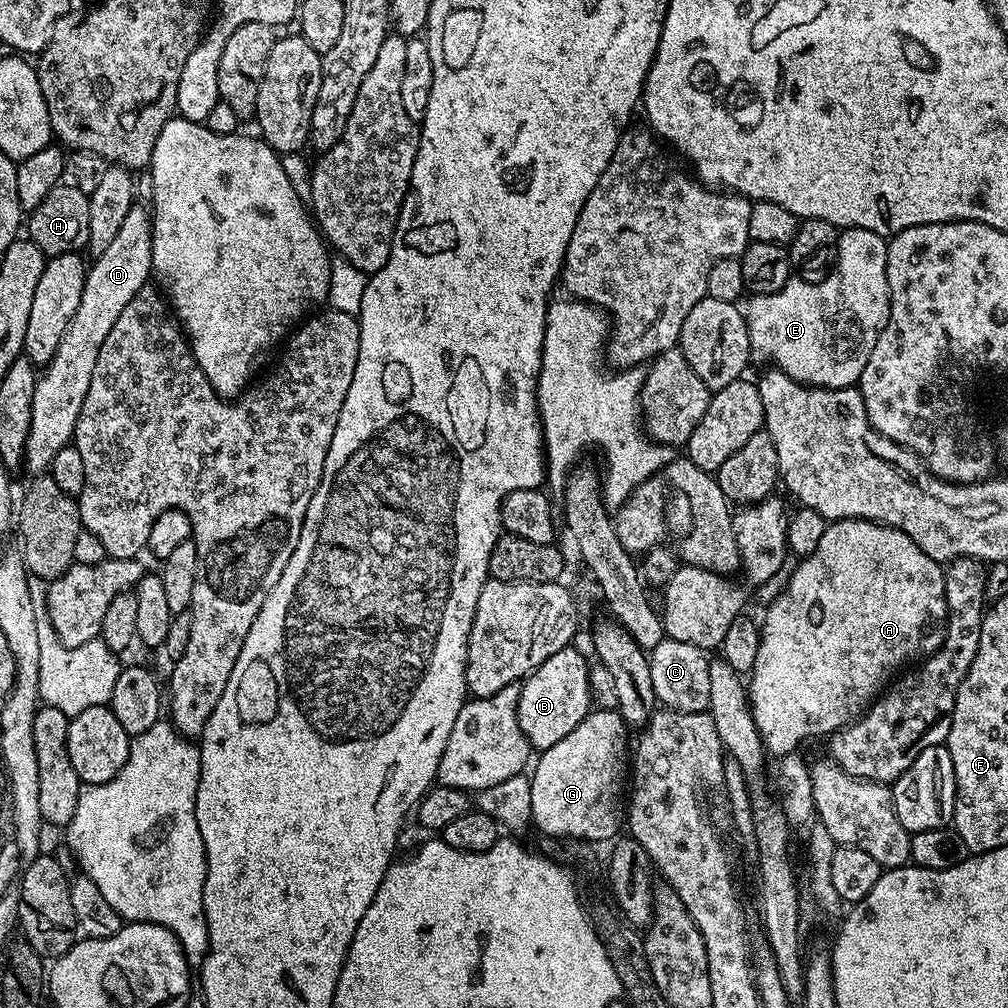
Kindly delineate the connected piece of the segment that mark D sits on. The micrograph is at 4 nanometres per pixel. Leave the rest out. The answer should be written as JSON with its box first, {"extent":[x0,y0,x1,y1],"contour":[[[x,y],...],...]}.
{"extent":[24,206,152,473],"contour":[[[134,206],[122,221],[114,242],[91,261],[84,277],[82,302],[78,302],[78,310],[74,310],[74,318],[62,336],[54,358],[39,373],[30,406],[30,430],[24,451],[27,471],[47,473],[56,455],[67,444],[69,447],[73,443],[78,414],[82,402],[86,402],[86,390],[90,390],[94,362],[98,362],[98,350],[102,350],[106,334],[110,334],[114,322],[118,322],[118,314],[126,310],[126,302],[146,287],[152,275],[152,218],[147,207]]]}

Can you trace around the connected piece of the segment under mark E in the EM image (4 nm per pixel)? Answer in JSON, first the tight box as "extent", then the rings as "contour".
{"extent":[743,228,892,388],"contour":[[[846,228],[840,233],[840,239],[834,245],[836,252],[836,265],[832,268],[829,276],[824,276],[821,280],[816,280],[811,284],[808,280],[796,280],[790,278],[782,290],[774,294],[762,294],[761,296],[749,295],[748,308],[743,309],[744,321],[748,327],[748,337],[752,347],[751,359],[761,360],[764,366],[775,366],[779,372],[785,372],[790,378],[794,378],[800,384],[809,384],[812,388],[851,388],[857,383],[866,370],[866,362],[870,358],[870,350],[874,350],[876,339],[879,337],[881,328],[884,328],[890,318],[890,306],[892,305],[890,286],[886,278],[886,254],[888,253],[888,240],[885,237],[874,234],[865,228]]]}

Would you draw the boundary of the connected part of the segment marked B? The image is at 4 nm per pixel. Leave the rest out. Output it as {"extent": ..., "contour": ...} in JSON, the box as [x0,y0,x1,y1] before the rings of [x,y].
{"extent":[518,646,591,749],"contour":[[[576,646],[563,648],[558,654],[550,654],[550,658],[546,658],[546,662],[542,662],[542,666],[535,668],[520,684],[518,726],[522,726],[522,734],[526,734],[533,749],[549,748],[554,742],[562,742],[562,738],[566,738],[566,734],[588,716],[591,700],[587,658]]]}

